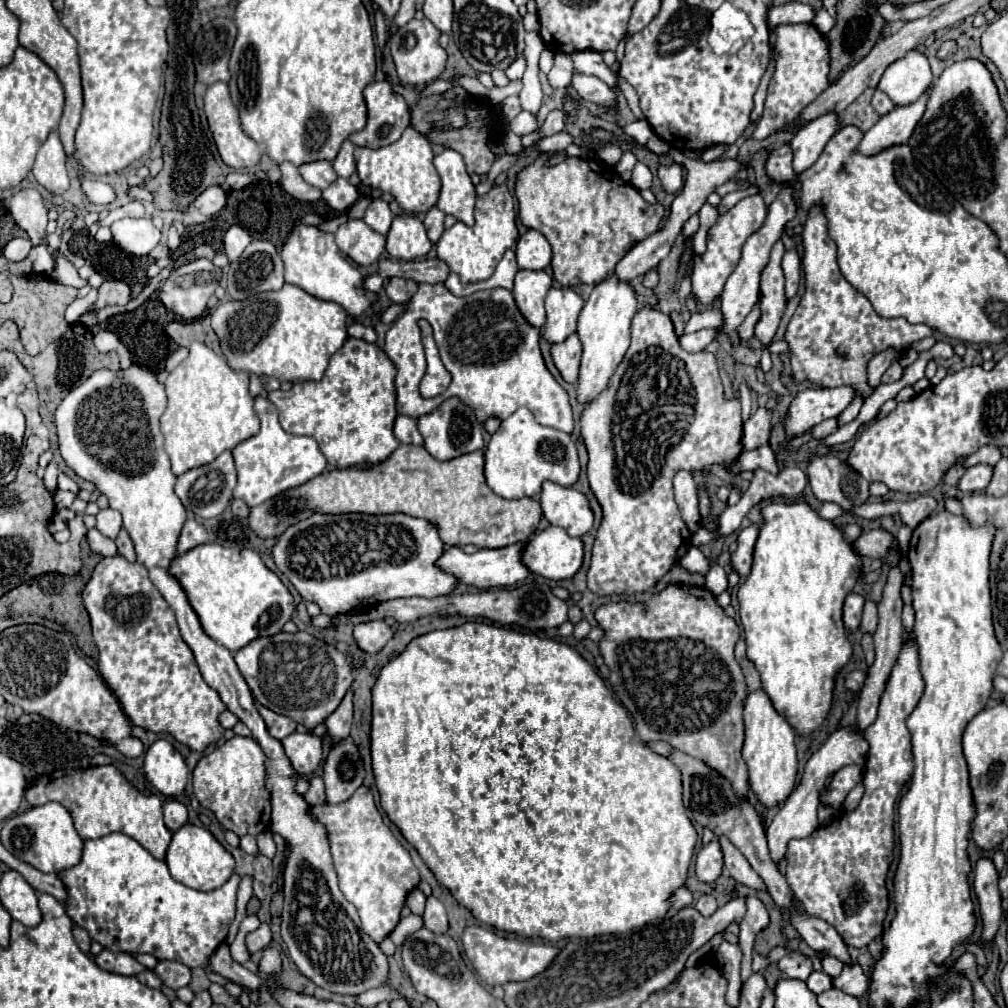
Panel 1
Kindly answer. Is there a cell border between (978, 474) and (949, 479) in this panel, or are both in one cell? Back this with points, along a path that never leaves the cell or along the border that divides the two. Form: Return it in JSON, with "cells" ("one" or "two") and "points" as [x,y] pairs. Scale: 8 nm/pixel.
{"cells":"two","points":[[954,488],[957,486],[959,479],[961,479],[961,477],[965,474],[966,467]]}

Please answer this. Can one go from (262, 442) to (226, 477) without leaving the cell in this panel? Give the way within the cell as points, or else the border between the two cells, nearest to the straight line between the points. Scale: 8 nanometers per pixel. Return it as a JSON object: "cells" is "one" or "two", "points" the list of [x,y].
{"cells":"two","points":[[232,450],[237,472],[237,484],[232,492],[234,498]]}

